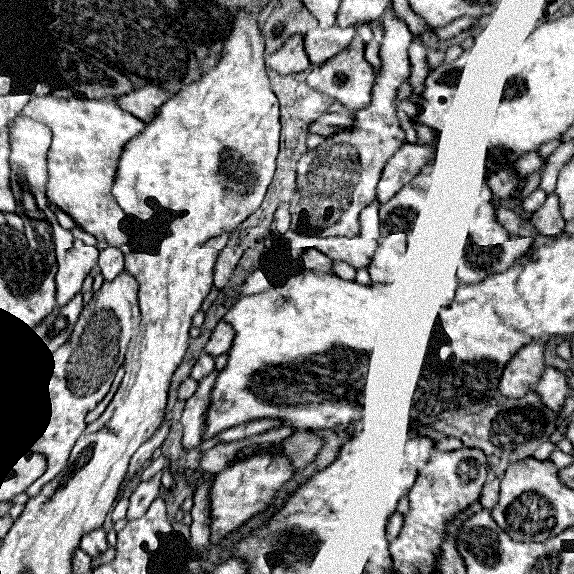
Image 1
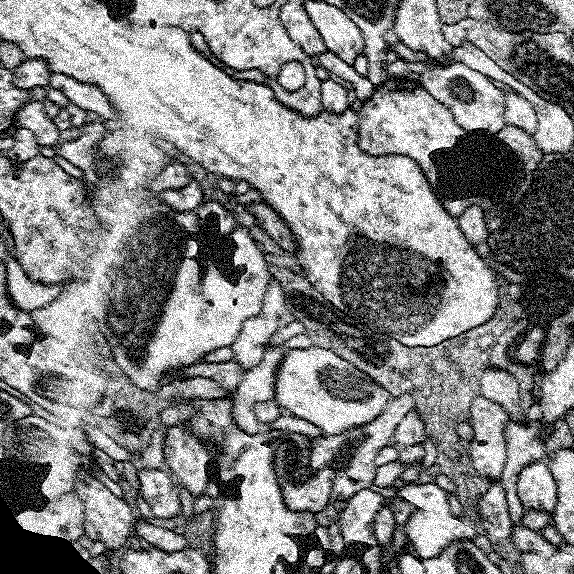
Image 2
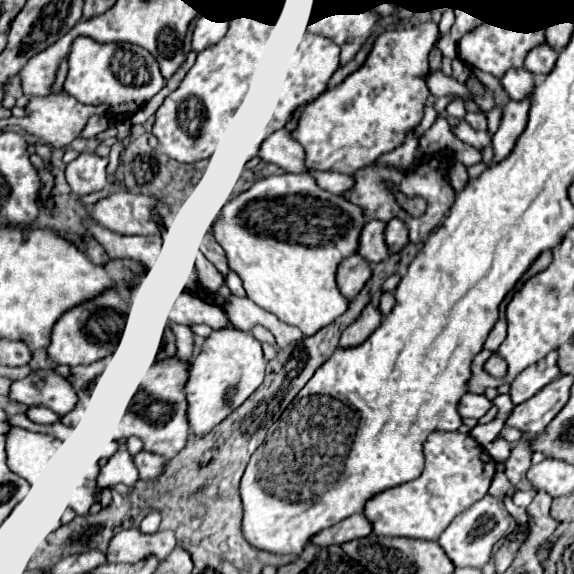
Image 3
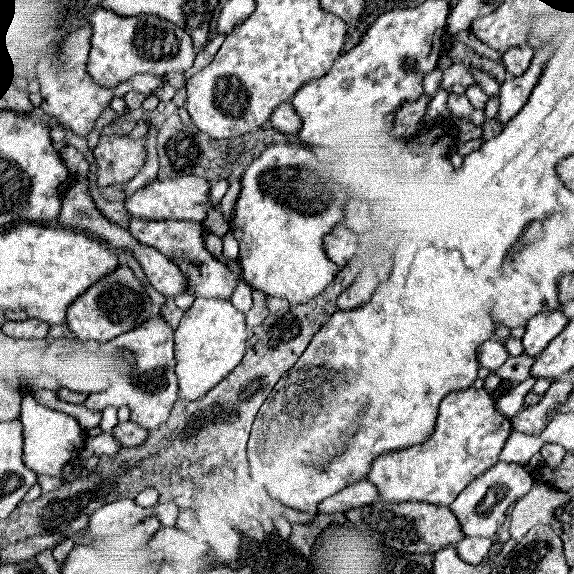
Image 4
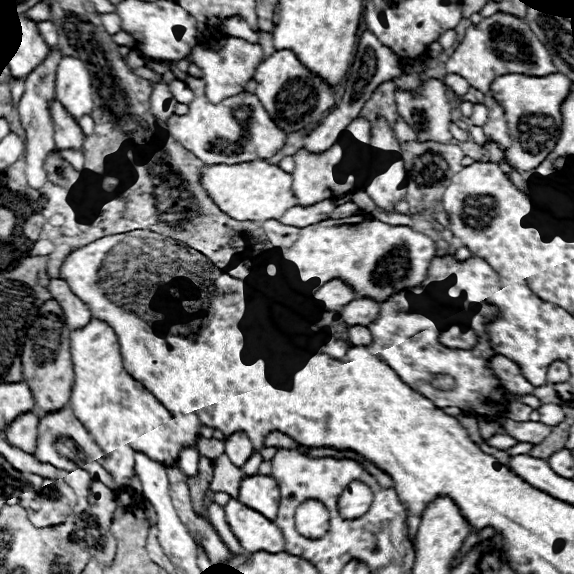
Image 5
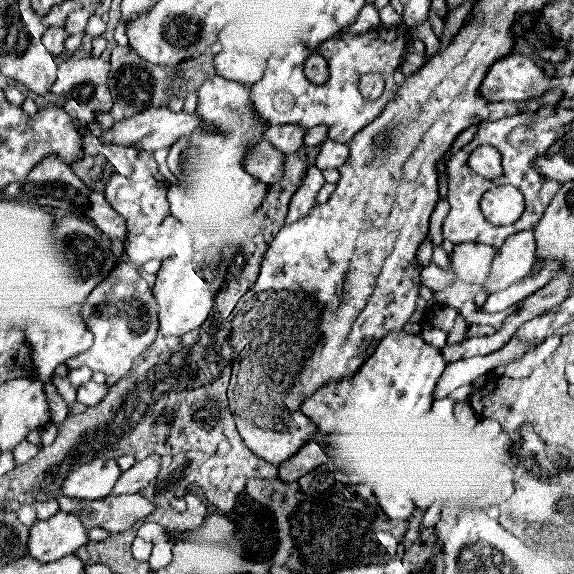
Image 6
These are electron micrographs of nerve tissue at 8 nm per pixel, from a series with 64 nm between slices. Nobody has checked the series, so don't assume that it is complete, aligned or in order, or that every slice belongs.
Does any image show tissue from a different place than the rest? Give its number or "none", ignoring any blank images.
none

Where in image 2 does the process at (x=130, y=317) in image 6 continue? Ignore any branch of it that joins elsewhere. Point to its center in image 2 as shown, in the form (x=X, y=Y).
(x=348, y=455)

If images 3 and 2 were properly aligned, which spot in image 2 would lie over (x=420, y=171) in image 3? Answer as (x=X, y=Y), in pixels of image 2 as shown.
(x=113, y=173)

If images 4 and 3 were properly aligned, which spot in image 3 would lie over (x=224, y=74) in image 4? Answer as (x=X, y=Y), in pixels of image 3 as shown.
(x=190, y=98)

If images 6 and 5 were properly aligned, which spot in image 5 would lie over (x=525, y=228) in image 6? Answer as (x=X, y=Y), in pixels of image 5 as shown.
(x=290, y=544)

